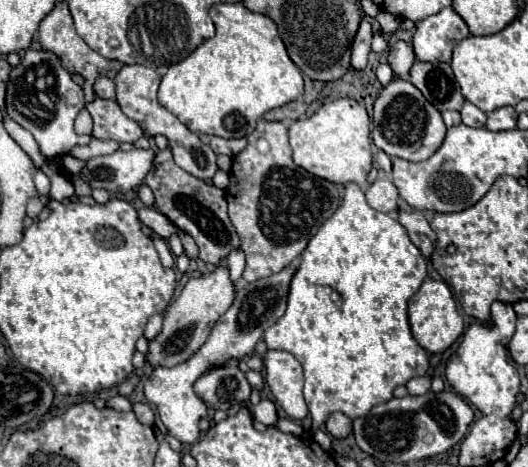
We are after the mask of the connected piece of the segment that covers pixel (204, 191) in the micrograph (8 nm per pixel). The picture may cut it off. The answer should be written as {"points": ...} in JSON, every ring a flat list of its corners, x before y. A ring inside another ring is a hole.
{"points":[[169,147,157,153,155,165,145,177,145,183,155,193,155,209,163,213,177,229,189,233,195,239,201,251,201,261,219,265,233,249,241,247,241,239,237,237,237,231,233,229,233,223,227,215,225,191,217,189,215,185,207,185,191,177,187,171,179,169,173,161,173,153]]}

